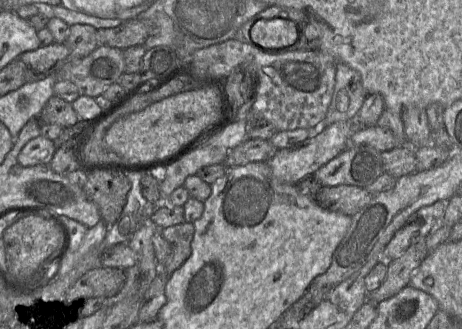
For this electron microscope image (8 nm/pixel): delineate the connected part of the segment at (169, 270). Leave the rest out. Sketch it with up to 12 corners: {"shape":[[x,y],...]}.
{"shape":[[183,222],[160,229],[171,246],[161,267],[171,275],[191,255],[193,223]]}

